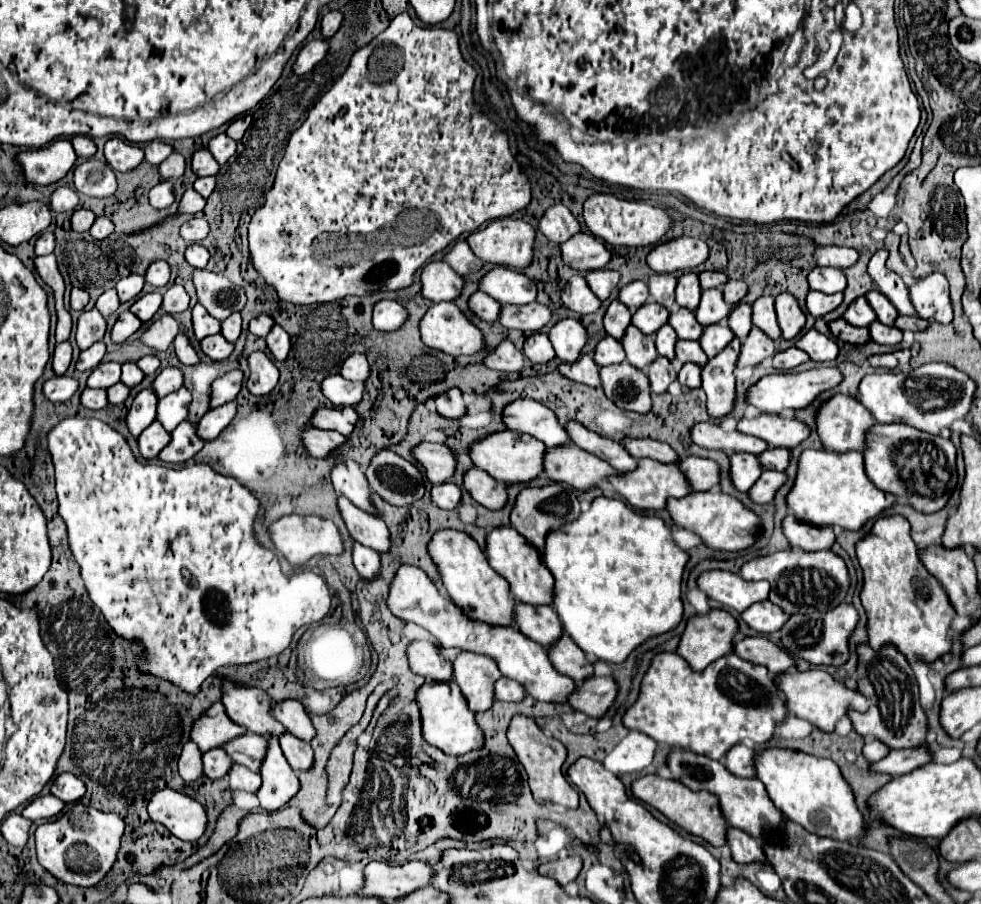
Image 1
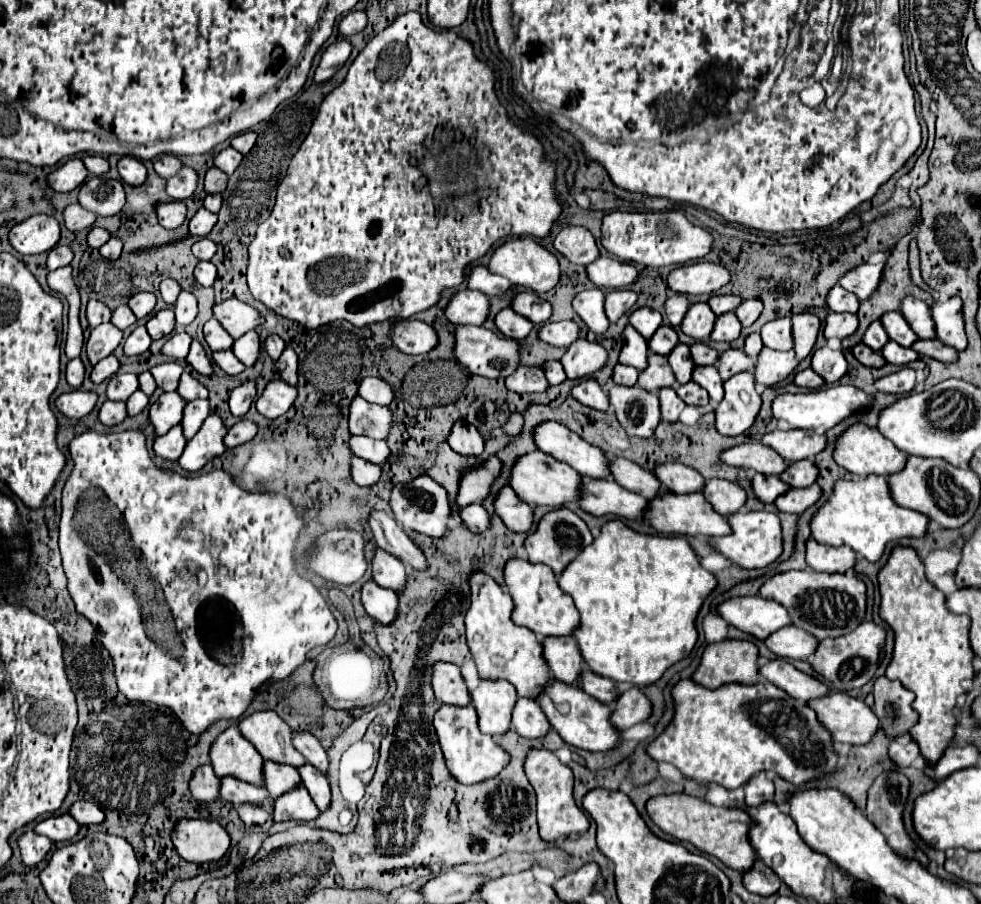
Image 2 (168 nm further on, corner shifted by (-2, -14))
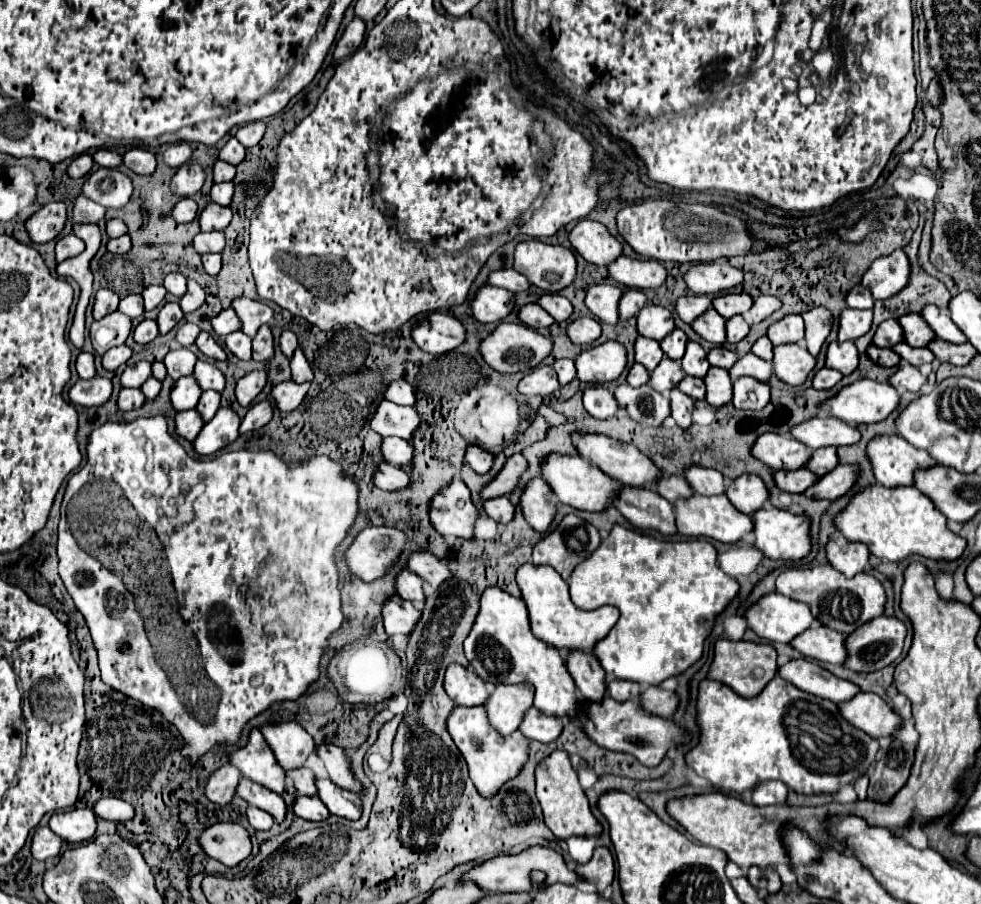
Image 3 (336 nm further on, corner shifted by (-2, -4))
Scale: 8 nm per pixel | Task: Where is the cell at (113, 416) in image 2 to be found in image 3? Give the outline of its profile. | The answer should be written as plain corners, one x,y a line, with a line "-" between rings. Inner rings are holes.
123,388
119,392
119,410
135,410
141,408
145,404
145,394
141,390
133,390
133,388

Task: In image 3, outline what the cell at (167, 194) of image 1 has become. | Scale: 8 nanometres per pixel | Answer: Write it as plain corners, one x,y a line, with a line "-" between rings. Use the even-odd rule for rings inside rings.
183,198
173,208
173,218
177,222
191,222
197,216
197,202
193,198

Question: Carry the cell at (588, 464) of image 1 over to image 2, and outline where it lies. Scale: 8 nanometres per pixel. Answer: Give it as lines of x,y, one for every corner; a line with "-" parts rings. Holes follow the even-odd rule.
583,480
581,500
577,502
581,510
593,516
615,514
619,518
641,520
647,500
635,492
627,492
615,480

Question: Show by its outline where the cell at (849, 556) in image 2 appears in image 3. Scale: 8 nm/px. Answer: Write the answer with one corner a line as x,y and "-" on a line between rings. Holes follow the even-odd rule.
839,536
827,544
827,558
833,568
843,572
847,578
853,578
855,574
865,572
869,564
869,548
863,542
851,542

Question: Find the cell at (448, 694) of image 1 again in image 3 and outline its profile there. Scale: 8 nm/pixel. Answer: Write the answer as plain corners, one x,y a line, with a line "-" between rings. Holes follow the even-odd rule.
457,706
447,720
447,728
459,752
467,760
469,776
483,798
493,798
509,780
513,780
519,774
519,770
527,762
527,750
529,750
527,738
519,730
505,738
499,736
499,732
489,724
483,706
475,706
475,708

